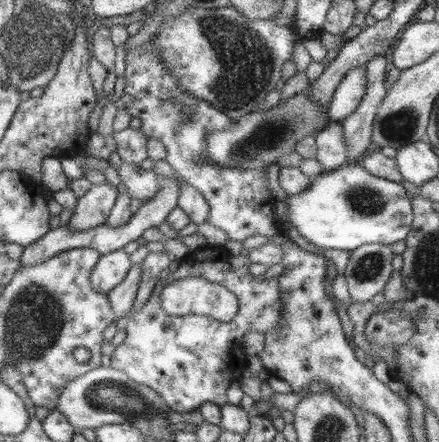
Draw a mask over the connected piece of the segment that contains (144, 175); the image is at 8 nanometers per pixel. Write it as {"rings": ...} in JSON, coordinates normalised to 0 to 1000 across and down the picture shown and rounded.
{"rings":[[[278,367],[264,382],[271,407],[289,425],[289,439],[317,452],[349,448],[358,434],[358,398],[344,387],[333,385],[314,373]]]}

